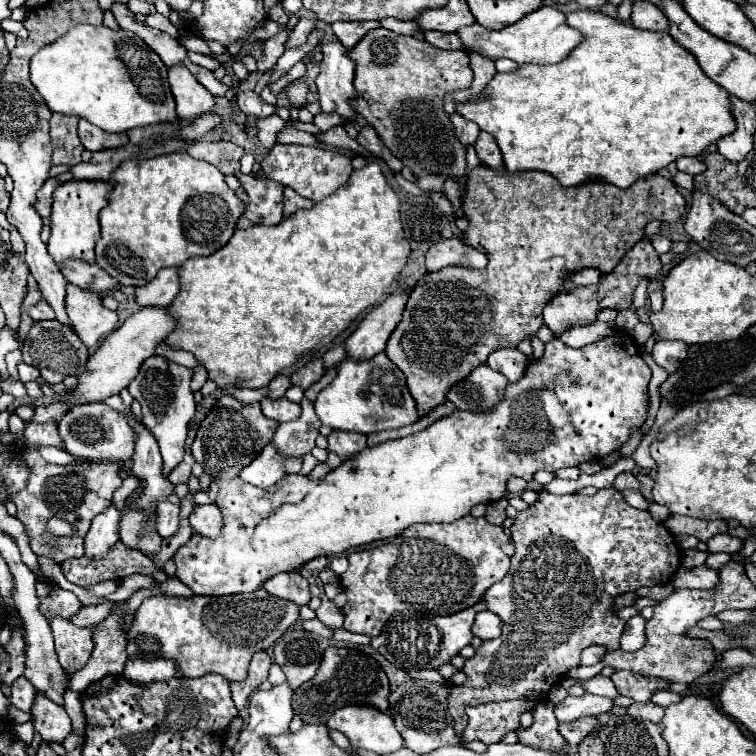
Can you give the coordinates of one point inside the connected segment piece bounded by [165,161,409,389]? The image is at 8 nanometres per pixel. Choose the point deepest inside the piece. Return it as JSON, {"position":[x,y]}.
{"position":[272,295]}

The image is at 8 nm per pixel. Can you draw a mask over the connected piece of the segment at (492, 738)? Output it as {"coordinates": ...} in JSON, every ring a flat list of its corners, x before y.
{"coordinates":[[531,697,501,701,501,703,487,703,477,707,467,707,469,725,461,735,463,743,469,741,483,741,485,745,499,743,507,731,519,729,519,715,527,709,533,709,537,701]]}

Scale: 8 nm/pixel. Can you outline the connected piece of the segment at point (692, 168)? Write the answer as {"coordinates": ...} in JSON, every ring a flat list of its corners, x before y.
{"coordinates":[[681,157,681,159,677,159,675,163,677,163,677,169,679,169,679,171,689,173,689,175,703,173,703,169,705,169,705,163,699,161,697,157]]}

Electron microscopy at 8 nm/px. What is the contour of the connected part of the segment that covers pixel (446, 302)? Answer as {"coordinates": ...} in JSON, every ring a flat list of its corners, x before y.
{"coordinates":[[477,167,469,173,469,179,467,179,467,187,465,187,465,195,463,195,463,213,465,217,469,219,469,227,467,231,463,233,461,241,463,245,471,245,473,249,483,249,483,253,487,255,487,267,481,271,481,269,463,269,463,267,447,267,447,269,439,269,435,273,427,273,421,281,417,281,415,289,411,291,409,295,409,303,405,307,405,313,403,313,403,321,397,325,397,329,393,331,393,339,397,339,395,343,401,345,403,349,403,355,407,359,407,365,397,365,405,377,407,377,407,385,409,385,409,391,411,395,415,397,415,403,417,403,417,409,419,409,419,417,427,415,429,411,433,411,435,407,439,407,441,403,447,401,447,389,451,389,451,385,455,385,457,381,461,381,463,377,467,377,475,367,483,365,487,361,487,355,501,349,501,347,517,347,525,337,531,337,533,333,539,331,539,327,543,325,543,307,555,297,561,293,563,289,563,283,567,279,567,275,579,271,579,269,585,269,585,267,593,267,593,269,599,269,601,273,611,273,615,269,615,265,621,261,621,257,637,243,643,239,643,233,645,233,645,225,651,221,651,219,659,219,663,223,675,223,685,211,685,199,681,197,681,193,677,191,677,187,673,185,671,179,663,177,663,175,649,175,649,177,643,177,639,181,635,181,627,191,621,191,613,185,607,185,607,183,601,183,601,181,589,181,589,183,583,183,583,185,577,185,577,187,563,187,559,185,559,181,555,177,551,177,549,173,495,173,487,167]]}

